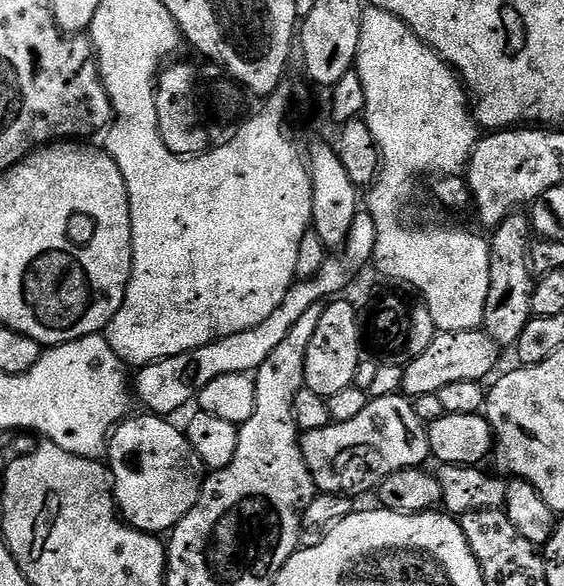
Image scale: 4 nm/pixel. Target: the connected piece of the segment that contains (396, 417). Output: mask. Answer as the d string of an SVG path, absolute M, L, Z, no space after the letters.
M394 393L392 395L382 395L369 399L366 403L364 410L360 414L356 415L355 418L349 419L348 422L331 422L328 427L321 428L316 431L308 431L301 435L301 452L304 454L305 465L308 466L309 473L312 474L313 482L315 487L321 492L332 493L332 494L343 494L349 496L357 496L356 494L362 494L364 492L375 491L381 484L384 477L392 475L392 473L399 472L402 469L423 467L425 461L431 459L430 455L430 436L427 425L423 423L419 415L416 414L413 401L402 395L401 393Z

